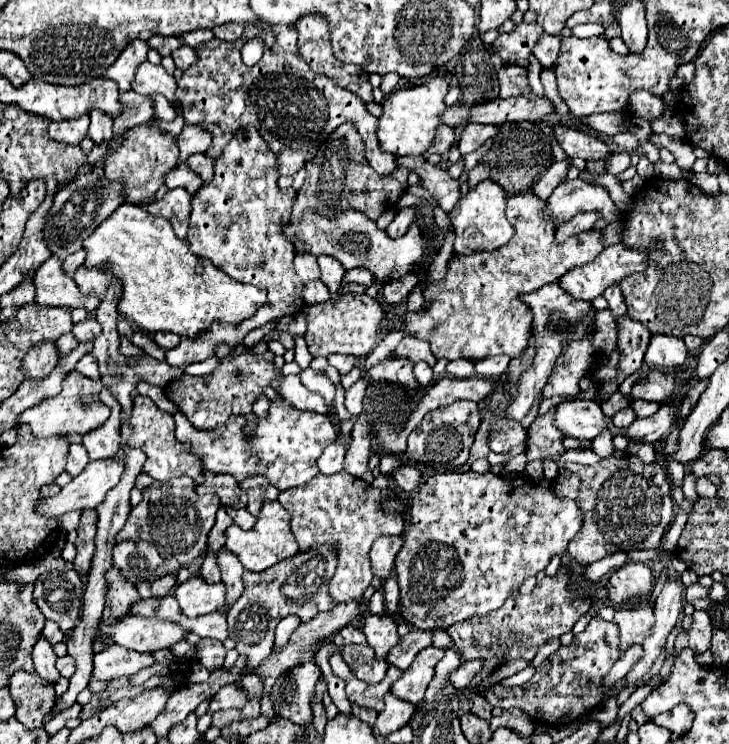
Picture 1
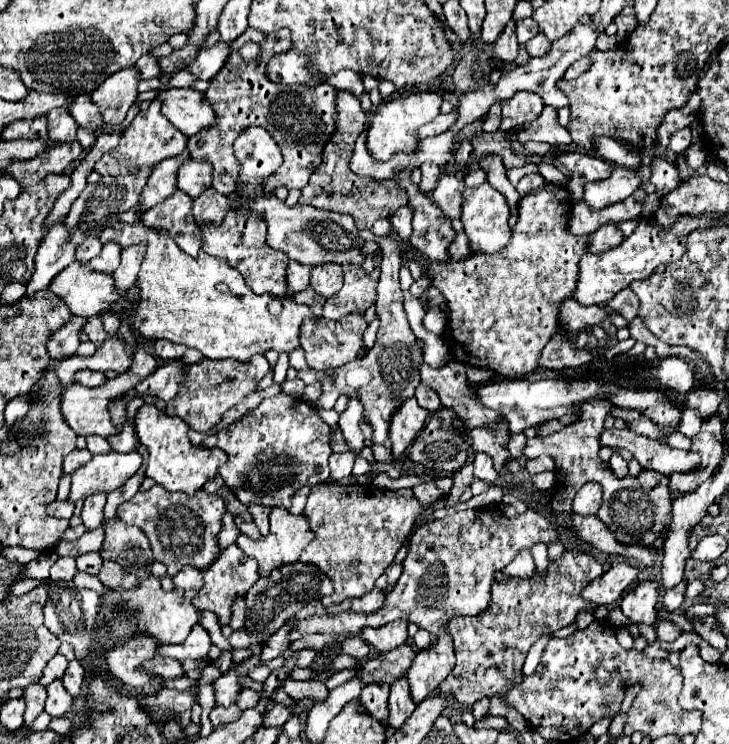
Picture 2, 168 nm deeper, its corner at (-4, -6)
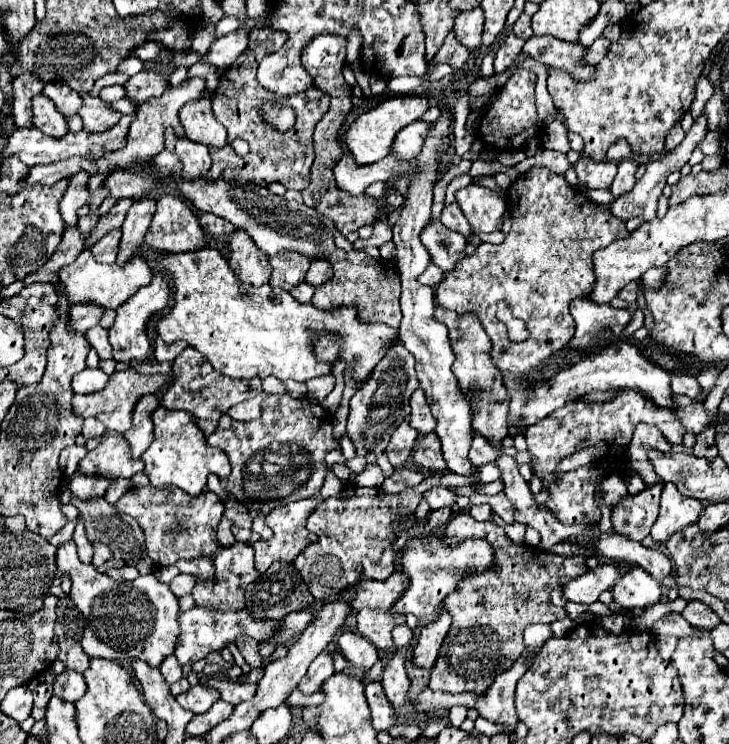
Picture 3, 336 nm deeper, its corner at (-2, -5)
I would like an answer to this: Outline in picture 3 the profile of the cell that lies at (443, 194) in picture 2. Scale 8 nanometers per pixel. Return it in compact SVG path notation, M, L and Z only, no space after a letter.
M456 202L444 206L440 220L442 220L442 224L448 226L450 230L456 230L456 232L460 232L460 234L464 234L464 236L472 234L470 224L466 222L466 218L464 218L464 214L462 214L462 210L460 210L460 206L458 206Z

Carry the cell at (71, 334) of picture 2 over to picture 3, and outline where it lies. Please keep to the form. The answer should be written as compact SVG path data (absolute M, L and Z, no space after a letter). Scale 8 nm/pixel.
M70 306L68 324L74 332L84 334L88 328L98 324L102 312L104 312L102 306Z

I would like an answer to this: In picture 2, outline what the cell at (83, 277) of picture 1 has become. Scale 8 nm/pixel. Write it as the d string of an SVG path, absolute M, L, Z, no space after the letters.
M106 243L102 247L102 253L94 259L90 259L88 263L92 269L96 271L106 271L106 273L114 273L116 267L120 265L120 245L118 243Z

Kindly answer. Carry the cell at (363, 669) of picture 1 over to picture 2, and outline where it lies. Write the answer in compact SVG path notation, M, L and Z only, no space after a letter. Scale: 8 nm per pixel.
M372 683L364 687L360 701L368 709L372 717L376 717L380 723L386 723L388 717L388 695L390 695L390 685L386 683Z

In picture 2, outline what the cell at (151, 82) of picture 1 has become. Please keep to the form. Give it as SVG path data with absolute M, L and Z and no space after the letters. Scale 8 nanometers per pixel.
M170 89L158 97L164 103L162 113L166 119L188 137L216 125L212 107L204 99L204 93L196 89Z

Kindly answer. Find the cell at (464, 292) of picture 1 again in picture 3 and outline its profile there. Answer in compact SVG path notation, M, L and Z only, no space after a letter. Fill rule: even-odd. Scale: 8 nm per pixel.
M702 114L674 150L646 166L646 174L636 182L632 192L608 204L608 210L614 216L606 206L592 204L578 188L568 186L564 174L554 174L542 166L528 170L508 188L506 204L512 214L508 238L498 246L480 244L472 256L466 256L446 272L436 286L438 304L456 314L474 312L492 340L490 356L494 366L500 372L526 376L550 354L564 348L574 336L574 320L568 306L574 298L590 294L590 286L594 284L592 252L606 248L620 238L622 220L650 220L656 216L656 202L666 186L668 174L680 170L690 160L692 150L706 132L708 126ZM498 302L506 302L512 314L526 322L528 338L524 342L512 342L508 338L506 324L496 318Z

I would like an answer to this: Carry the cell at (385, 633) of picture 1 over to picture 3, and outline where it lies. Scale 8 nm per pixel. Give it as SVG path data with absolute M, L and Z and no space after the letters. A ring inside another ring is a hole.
M360 610L358 612L358 632L369 639L378 650L392 650L394 640L391 632L397 625L406 623L406 616L382 610ZM362 624L362 628L360 628Z

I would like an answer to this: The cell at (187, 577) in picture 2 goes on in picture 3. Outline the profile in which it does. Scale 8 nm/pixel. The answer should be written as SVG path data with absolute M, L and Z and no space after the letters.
M196 558L196 560L178 560L176 568L184 574L192 574L200 580L210 580L214 574L212 558Z

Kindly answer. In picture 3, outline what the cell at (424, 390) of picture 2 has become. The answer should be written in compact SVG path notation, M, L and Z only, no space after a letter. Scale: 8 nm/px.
M418 388L412 394L412 412L410 412L410 424L420 432L434 432L434 416L430 412L430 406L426 402L426 394L422 388Z

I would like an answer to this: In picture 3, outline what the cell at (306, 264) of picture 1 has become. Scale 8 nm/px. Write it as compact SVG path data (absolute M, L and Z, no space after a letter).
M278 254L278 258L270 258L272 276L270 286L292 290L304 280L304 274L310 266L310 258L302 258L302 254Z

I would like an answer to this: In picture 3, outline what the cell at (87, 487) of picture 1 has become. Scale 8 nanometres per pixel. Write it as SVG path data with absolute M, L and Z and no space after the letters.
M106 432L104 434L104 442L90 450L78 464L80 474L86 476L102 476L108 480L118 480L118 478L126 478L128 474L132 474L132 464L136 458L132 458L130 446L124 440L124 436L114 434L114 432Z

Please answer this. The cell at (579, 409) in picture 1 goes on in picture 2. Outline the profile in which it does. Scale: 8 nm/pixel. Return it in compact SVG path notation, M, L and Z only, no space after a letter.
M628 427L622 431L620 429L604 431L600 435L600 443L606 447L628 449L644 469L660 471L666 477L682 471L696 471L696 467L700 467L700 457L694 451L672 449L664 441L654 441L636 435Z

